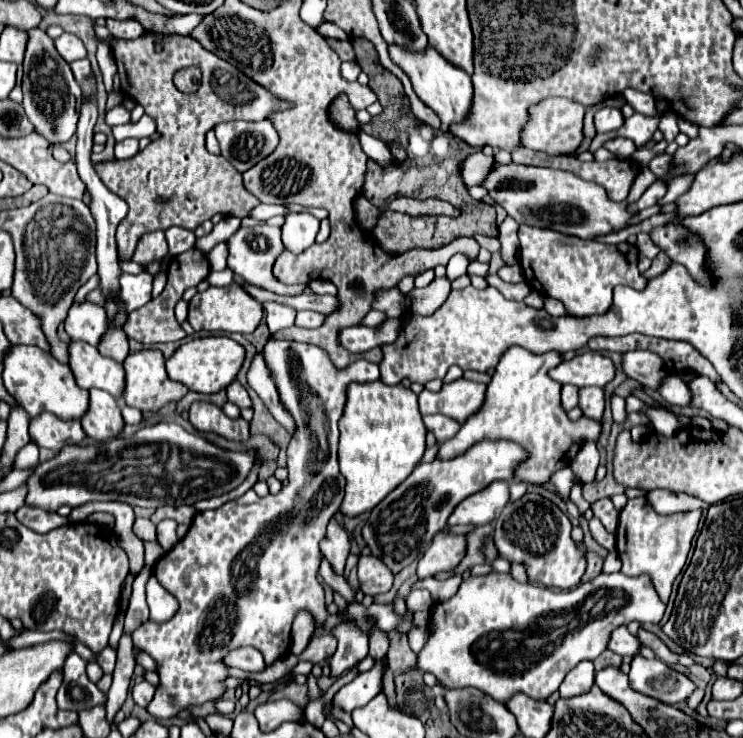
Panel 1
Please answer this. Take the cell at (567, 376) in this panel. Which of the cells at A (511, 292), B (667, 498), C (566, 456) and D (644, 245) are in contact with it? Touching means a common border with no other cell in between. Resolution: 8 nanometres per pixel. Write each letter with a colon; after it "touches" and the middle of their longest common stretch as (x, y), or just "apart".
A: apart
B: apart
C: touches (554, 378)
D: apart

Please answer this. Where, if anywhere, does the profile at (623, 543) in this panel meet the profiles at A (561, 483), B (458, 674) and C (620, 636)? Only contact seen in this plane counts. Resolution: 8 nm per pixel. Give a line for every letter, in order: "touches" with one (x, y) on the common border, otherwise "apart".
A: apart
B: touches (651, 580)
C: apart

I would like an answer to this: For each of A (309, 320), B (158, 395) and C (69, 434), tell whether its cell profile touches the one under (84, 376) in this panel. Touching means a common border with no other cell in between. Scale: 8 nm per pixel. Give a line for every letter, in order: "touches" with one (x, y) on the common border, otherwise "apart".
A: apart
B: touches (124, 381)
C: apart

